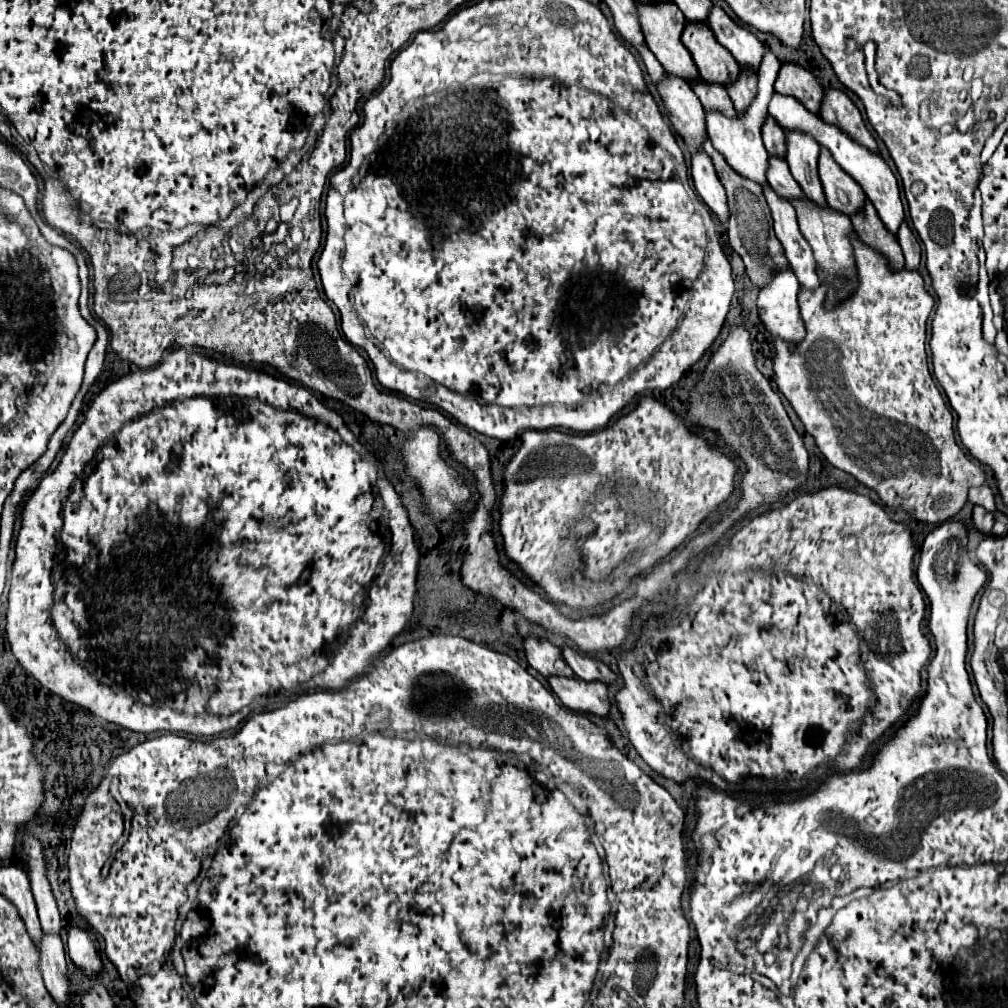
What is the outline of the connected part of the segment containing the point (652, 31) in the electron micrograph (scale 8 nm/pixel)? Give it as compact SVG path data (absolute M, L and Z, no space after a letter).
M636 2L636 8L640 14L640 24L644 30L646 44L654 52L654 56L658 58L662 68L668 70L670 76L680 76L688 82L700 80L700 76L696 72L696 64L692 64L692 54L688 52L688 48L684 48L684 44L680 44L680 32L684 30L684 24L686 24L686 18L680 12L680 8L674 2L656 2L656 4Z

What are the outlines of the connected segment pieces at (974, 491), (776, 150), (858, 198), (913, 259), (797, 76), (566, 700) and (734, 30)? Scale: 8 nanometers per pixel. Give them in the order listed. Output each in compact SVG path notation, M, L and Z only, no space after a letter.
M982 484L982 486L978 486L978 488L970 488L970 492L968 492L968 500L972 502L972 504L978 504L978 506L982 506L982 508L986 508L988 512L994 512L994 494L992 494L992 490L986 486L986 484Z
M768 118L764 128L762 128L762 136L764 136L764 146L770 154L784 158L784 130L772 120Z
M822 148L820 152L818 170L830 208L836 208L846 216L852 216L864 208L866 204L864 192L842 168L838 168L838 164L832 160L826 148Z
M906 224L900 226L898 242L900 242L904 258L906 258L906 268L918 268L918 264L920 264L920 244L918 244L918 238L914 236L914 232Z
M786 62L780 68L780 74L778 74L774 88L776 88L778 94L794 96L796 100L800 100L804 104L804 108L808 112L818 116L820 104L822 104L822 98L824 98L824 88L814 78L814 74L810 74L806 68Z
M550 678L548 682L566 708L584 714L594 714L600 718L608 716L610 696L606 684L584 682L580 678Z
M714 6L708 18L708 24L716 36L716 40L734 56L740 68L758 74L760 60L764 58L764 44L748 30L738 26L722 8Z

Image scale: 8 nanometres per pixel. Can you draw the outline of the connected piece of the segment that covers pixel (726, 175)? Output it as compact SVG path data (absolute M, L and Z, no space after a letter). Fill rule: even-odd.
M706 140L704 146L706 154L712 158L712 164L716 168L716 174L720 178L720 182L724 184L726 192L728 192L728 206L730 206L730 222L728 222L728 240L730 246L734 248L734 252L740 254L740 258L746 264L746 274L752 280L752 284L756 288L764 288L764 284L768 282L768 276L772 272L780 272L780 268L788 268L788 260L784 256L782 244L780 240L774 236L772 230L772 216L770 216L770 208L766 204L766 198L762 194L762 188L758 188L752 180L742 178L740 174L736 174L726 160L714 150L712 142ZM768 240L774 240L774 244L770 246Z

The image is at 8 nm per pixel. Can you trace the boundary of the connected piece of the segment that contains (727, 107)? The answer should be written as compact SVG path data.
M704 80L692 84L698 100L702 102L704 110L712 110L712 112L724 112L724 116L734 116L734 106L732 100L728 96L728 92L718 86L718 84L706 84Z

